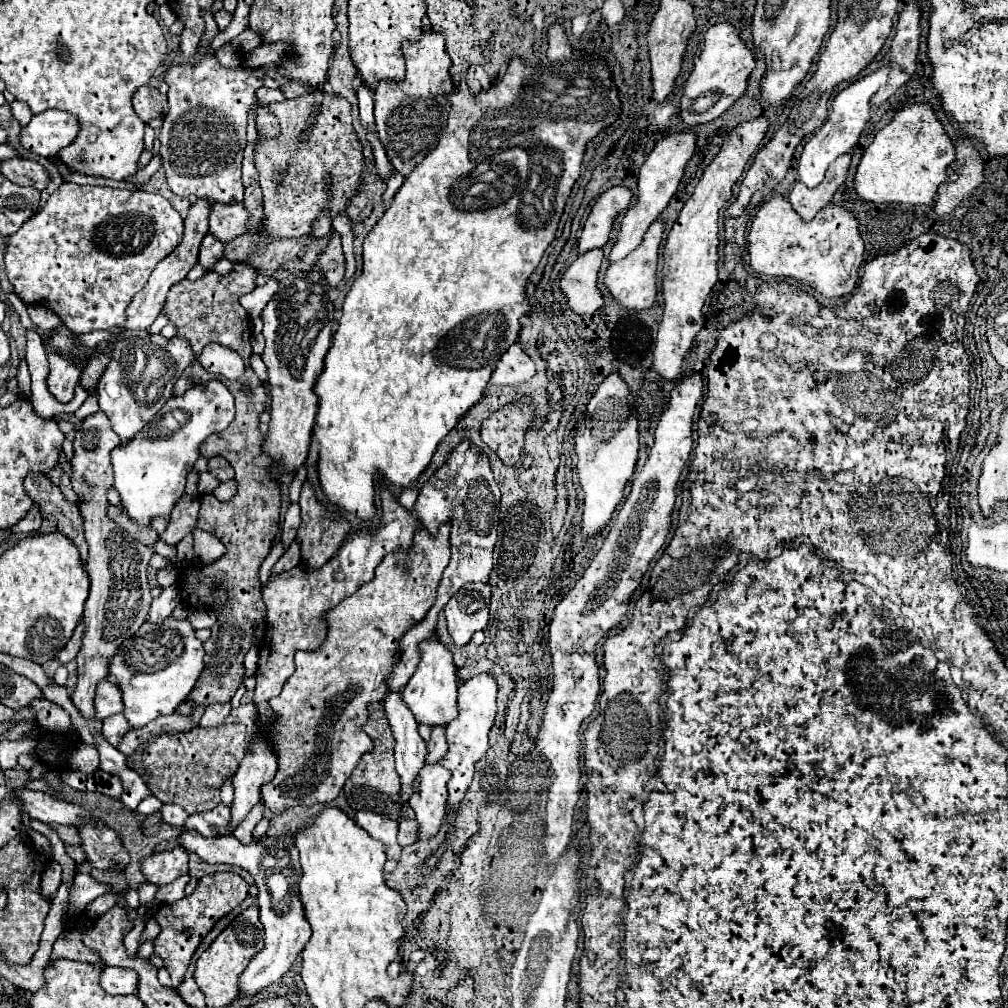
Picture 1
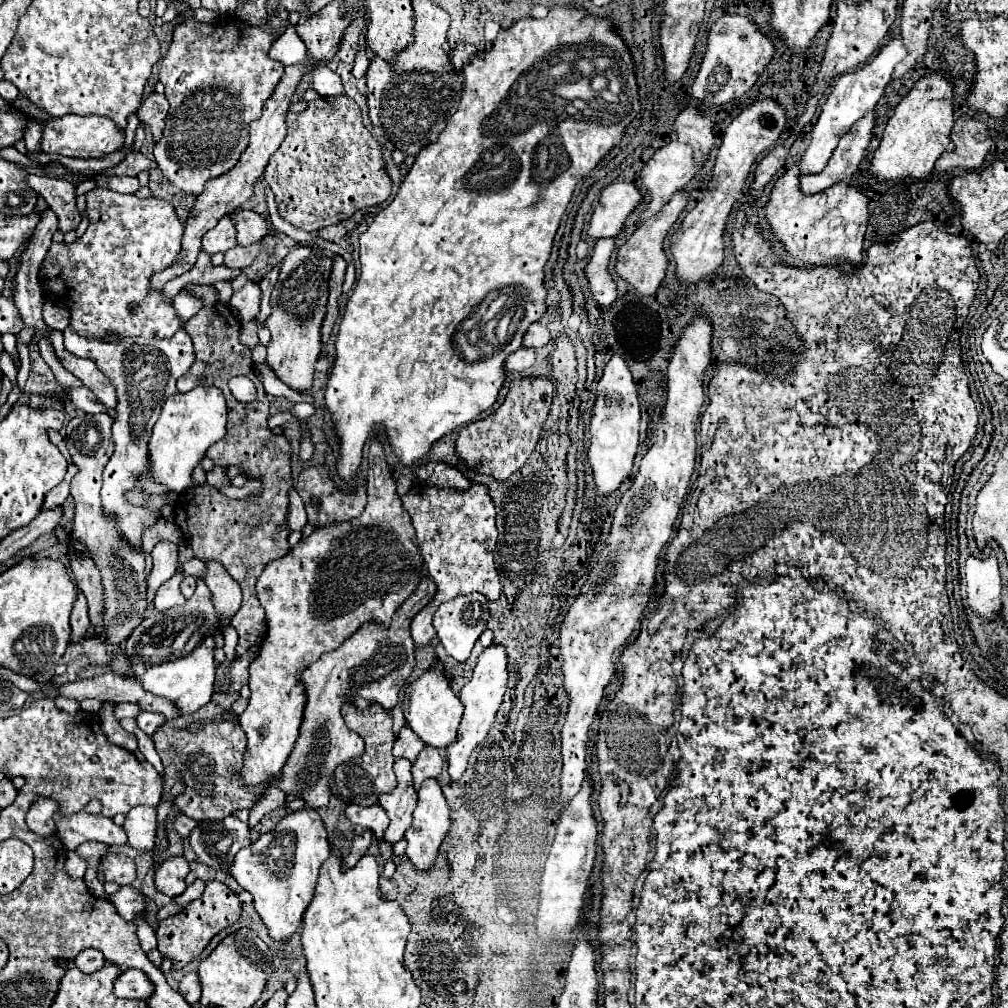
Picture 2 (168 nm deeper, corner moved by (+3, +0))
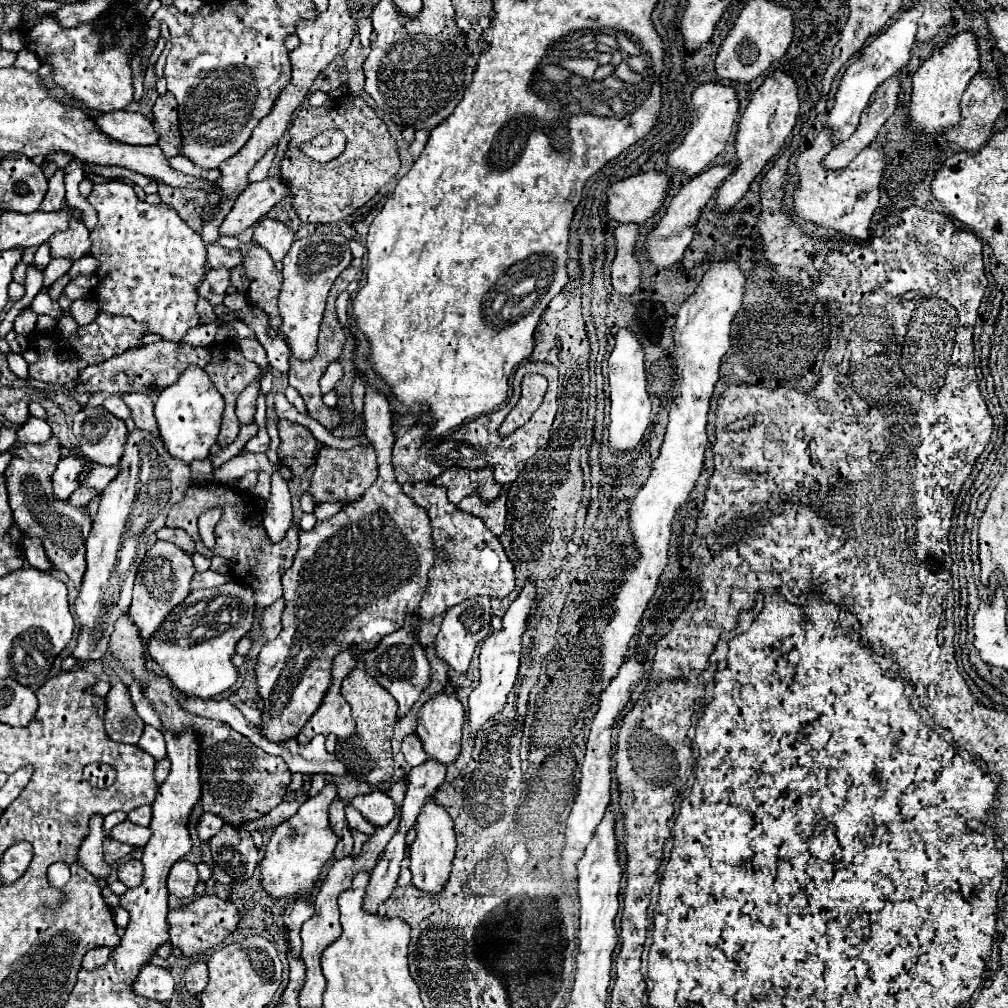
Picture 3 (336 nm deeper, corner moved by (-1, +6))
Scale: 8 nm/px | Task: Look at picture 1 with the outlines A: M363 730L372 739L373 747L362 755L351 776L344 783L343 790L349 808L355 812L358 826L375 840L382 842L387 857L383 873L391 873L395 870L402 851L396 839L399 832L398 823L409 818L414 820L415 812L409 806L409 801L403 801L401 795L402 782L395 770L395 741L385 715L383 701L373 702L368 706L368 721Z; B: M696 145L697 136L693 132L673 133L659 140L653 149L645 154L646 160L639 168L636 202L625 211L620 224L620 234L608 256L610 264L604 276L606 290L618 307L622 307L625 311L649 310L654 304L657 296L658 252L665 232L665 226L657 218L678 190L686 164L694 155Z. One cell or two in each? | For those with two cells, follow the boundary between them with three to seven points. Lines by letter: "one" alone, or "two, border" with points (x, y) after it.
A: two, border (355, 812), (359, 809), (374, 811), (397, 823)
B: two, border (656, 220), (645, 230), (641, 241), (633, 249), (621, 260), (610, 264)

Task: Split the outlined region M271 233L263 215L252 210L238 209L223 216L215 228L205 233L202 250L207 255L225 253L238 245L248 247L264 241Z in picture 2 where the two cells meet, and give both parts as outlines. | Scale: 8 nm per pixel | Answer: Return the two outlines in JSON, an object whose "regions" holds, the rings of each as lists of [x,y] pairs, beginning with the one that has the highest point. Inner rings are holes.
{"regions":[[[[238,209],[232,212],[237,230],[238,245],[248,247],[256,242],[264,241],[272,233],[267,228],[267,220],[252,210]]],[[[232,213],[227,214],[219,220],[215,228],[206,232],[202,239],[202,250],[207,255],[225,253],[230,248],[238,246],[237,230]]]]}

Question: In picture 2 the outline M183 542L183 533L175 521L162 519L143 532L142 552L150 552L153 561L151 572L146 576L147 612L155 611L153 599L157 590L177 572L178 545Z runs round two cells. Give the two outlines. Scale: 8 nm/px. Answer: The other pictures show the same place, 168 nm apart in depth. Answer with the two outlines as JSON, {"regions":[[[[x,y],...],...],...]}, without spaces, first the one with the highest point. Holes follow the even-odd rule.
{"regions":[[[[169,520],[157,521],[152,528],[143,532],[142,552],[152,552],[155,545],[161,541],[171,542],[180,545],[184,541],[184,536],[177,524]]],[[[161,541],[155,545],[152,552],[152,568],[146,576],[147,585],[147,612],[154,612],[154,598],[157,590],[174,576],[178,570],[178,545]]]]}

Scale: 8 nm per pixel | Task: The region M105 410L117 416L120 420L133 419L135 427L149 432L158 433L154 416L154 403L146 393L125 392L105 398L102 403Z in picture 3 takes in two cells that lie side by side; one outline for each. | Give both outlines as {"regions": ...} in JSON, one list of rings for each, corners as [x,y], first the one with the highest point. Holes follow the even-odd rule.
{"regions":[[[[125,392],[121,393],[121,399],[131,412],[130,418],[135,422],[135,427],[149,432],[158,433],[158,427],[154,416],[154,403],[146,393]]],[[[114,394],[109,396],[109,398],[105,398],[102,404],[102,407],[105,408],[105,410],[111,412],[112,415],[117,416],[120,420],[126,421],[130,418],[131,412],[128,411],[127,404],[125,404],[119,394]]]]}

